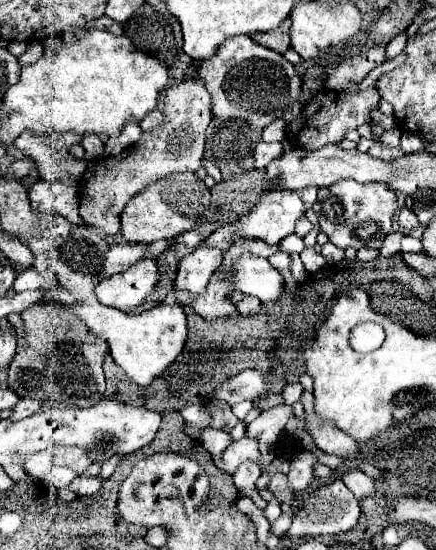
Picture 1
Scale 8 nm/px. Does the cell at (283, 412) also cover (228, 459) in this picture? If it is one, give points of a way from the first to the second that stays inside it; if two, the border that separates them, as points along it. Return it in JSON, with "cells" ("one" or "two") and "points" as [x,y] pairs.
{"cells":"two","points":[[247,433],[249,436],[252,436],[254,439],[258,440],[259,450],[261,453],[261,461],[259,463]]}

